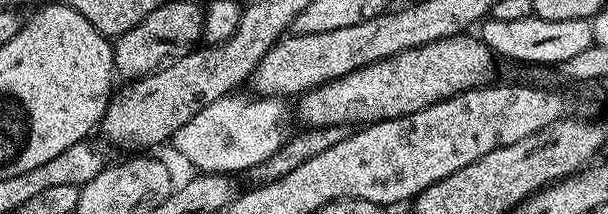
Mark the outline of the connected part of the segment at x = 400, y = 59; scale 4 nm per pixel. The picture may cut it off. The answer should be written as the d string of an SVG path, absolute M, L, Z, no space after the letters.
M471 36L437 39L361 67L344 77L324 81L316 89L308 89L298 98L302 124L307 127L362 127L372 121L392 121L488 84L492 80L496 58L482 39Z

